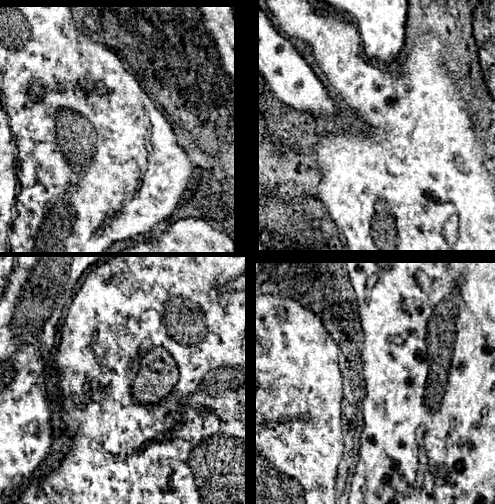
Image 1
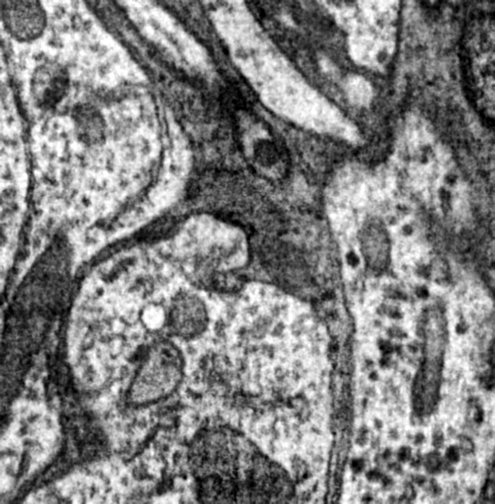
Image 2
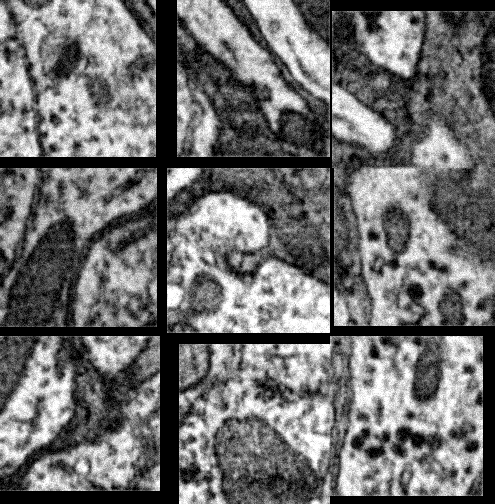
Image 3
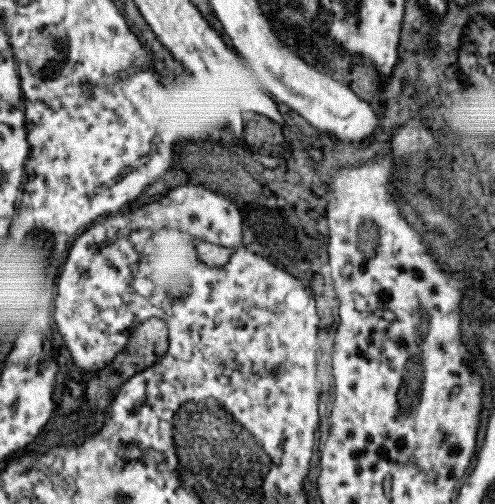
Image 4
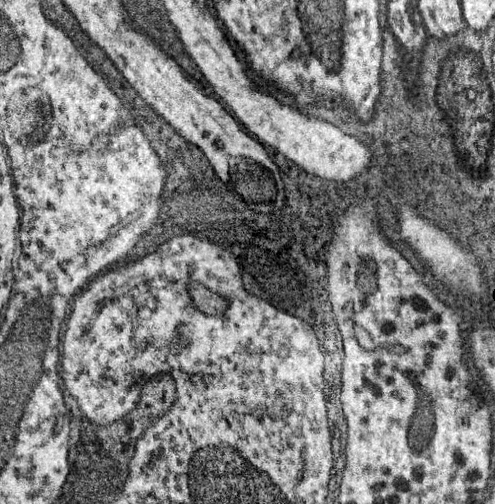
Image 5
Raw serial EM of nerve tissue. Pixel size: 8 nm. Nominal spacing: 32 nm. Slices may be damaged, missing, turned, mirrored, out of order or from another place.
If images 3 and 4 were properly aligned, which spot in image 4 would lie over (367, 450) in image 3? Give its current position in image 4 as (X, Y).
(351, 452)

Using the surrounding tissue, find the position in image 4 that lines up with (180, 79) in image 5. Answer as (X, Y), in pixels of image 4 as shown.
(200, 29)

